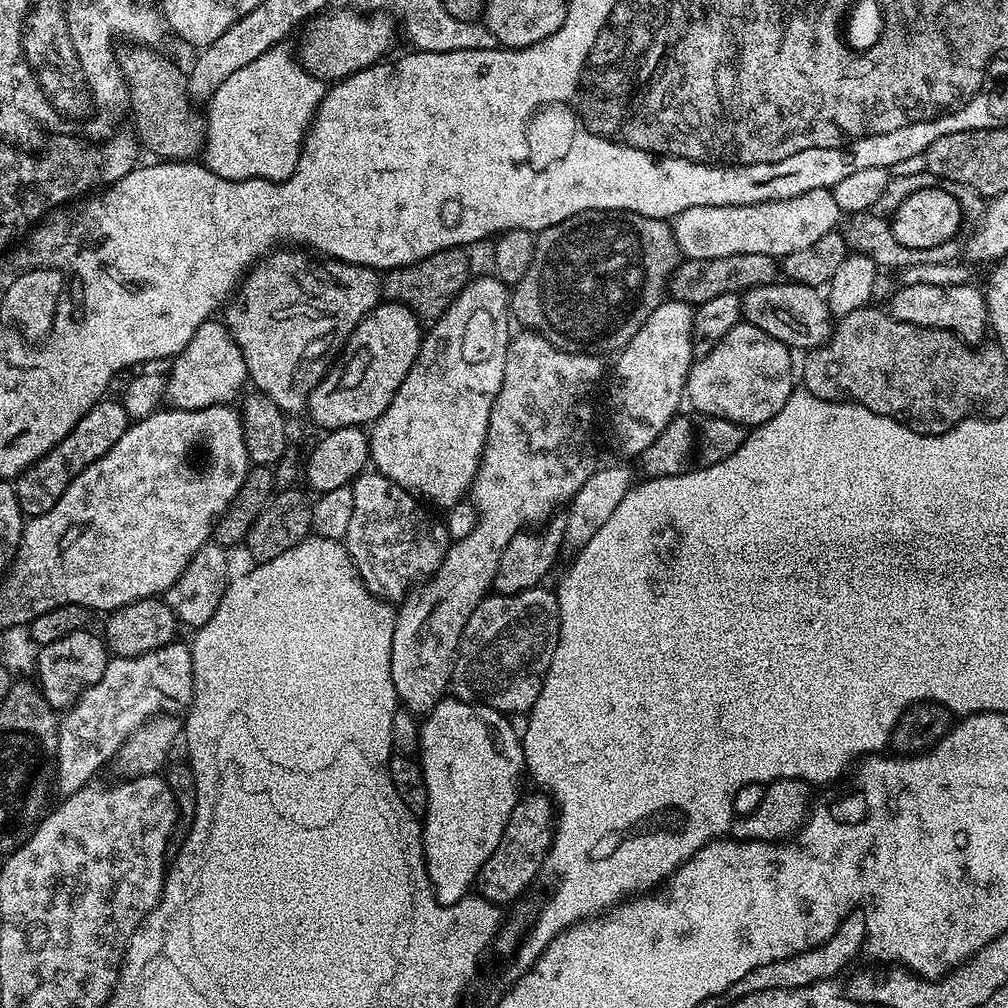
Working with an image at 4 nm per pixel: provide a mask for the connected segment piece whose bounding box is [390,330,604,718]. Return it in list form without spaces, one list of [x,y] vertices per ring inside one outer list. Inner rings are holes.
[[[520,330],[517,333],[517,336],[515,333],[508,342],[502,390],[490,412],[490,426],[488,427],[488,437],[484,443],[484,453],[470,489],[470,503],[476,509],[478,517],[474,530],[470,530],[470,534],[466,534],[466,538],[455,541],[449,547],[440,569],[427,582],[421,583],[419,587],[409,592],[396,612],[396,629],[394,630],[392,649],[390,650],[390,678],[394,678],[396,699],[402,705],[403,711],[417,718],[427,716],[429,712],[434,710],[434,706],[440,700],[445,699],[452,683],[452,671],[456,665],[456,655],[460,649],[460,639],[466,630],[466,622],[470,622],[470,614],[474,614],[476,607],[484,601],[485,596],[489,595],[494,582],[494,574],[498,574],[498,562],[502,562],[502,550],[506,550],[510,538],[514,538],[518,533],[531,529],[533,526],[543,525],[553,513],[560,510],[560,507],[563,509],[569,501],[575,498],[575,495],[582,489],[582,484],[596,472],[598,467],[596,444],[592,441],[592,408],[584,399],[595,390],[596,383],[604,376],[604,364],[600,361],[603,359],[599,355],[587,352],[564,352],[561,348],[556,348],[550,342],[546,342],[546,338],[542,338],[539,332]]]

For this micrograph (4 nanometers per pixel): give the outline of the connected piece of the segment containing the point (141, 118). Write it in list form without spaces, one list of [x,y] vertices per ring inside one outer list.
[[[128,46],[119,53],[120,69],[128,86],[128,101],[136,119],[135,135],[139,143],[153,152],[161,161],[191,160],[204,150],[206,116],[192,105],[188,94],[188,77],[185,69],[171,64],[166,57],[156,57],[151,47]]]

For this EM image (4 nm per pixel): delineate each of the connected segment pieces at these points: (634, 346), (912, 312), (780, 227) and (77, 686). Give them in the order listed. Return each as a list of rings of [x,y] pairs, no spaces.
[[[665,299],[664,303],[646,318],[646,322],[630,338],[630,342],[620,349],[616,360],[616,377],[612,380],[612,432],[616,435],[616,444],[632,458],[639,457],[640,453],[666,430],[666,426],[681,411],[680,400],[685,399],[688,372],[692,369],[694,357],[692,355],[692,317],[693,305],[674,300]]]
[[[969,282],[943,288],[925,284],[905,284],[897,287],[892,301],[886,305],[886,311],[898,322],[910,322],[923,328],[944,328],[948,332],[955,332],[964,343],[976,346],[985,339],[990,321],[985,293],[981,289],[979,292],[974,285],[975,283]]]
[[[819,188],[806,190],[794,198],[746,206],[690,206],[690,210],[682,210],[682,214],[675,216],[671,226],[681,257],[689,260],[730,258],[730,254],[766,254],[783,258],[795,251],[804,251],[824,234],[837,231],[841,220],[832,189]]]
[[[92,630],[71,632],[66,634],[66,638],[58,638],[58,642],[45,644],[39,649],[34,669],[40,693],[50,707],[67,710],[85,690],[98,682],[98,678],[102,678],[102,674],[106,674],[109,659],[108,645],[97,633],[95,636]]]

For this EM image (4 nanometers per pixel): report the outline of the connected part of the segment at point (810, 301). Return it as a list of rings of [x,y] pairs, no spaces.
[[[777,282],[754,286],[740,296],[740,311],[747,323],[758,326],[758,330],[770,334],[770,338],[778,338],[778,342],[790,350],[820,348],[832,337],[834,317],[828,309],[827,299],[817,289],[805,284]]]

